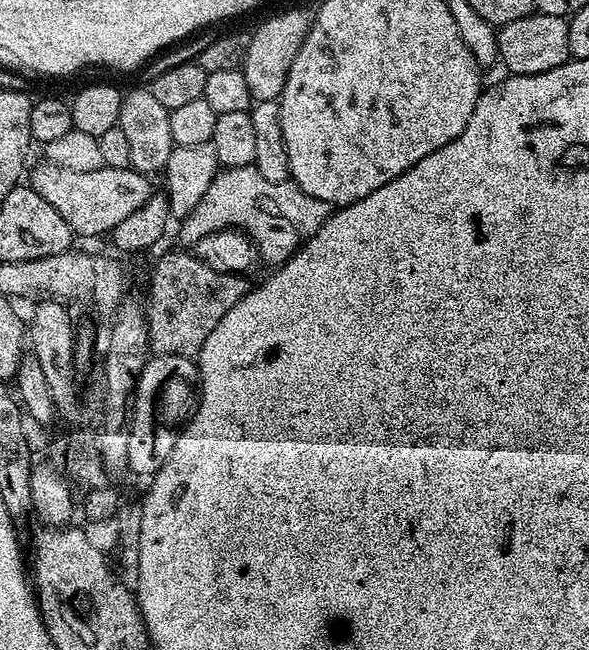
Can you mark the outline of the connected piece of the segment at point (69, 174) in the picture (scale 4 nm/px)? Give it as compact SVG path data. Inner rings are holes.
M40 162L32 172L30 187L58 214L62 214L62 222L70 226L77 237L104 236L107 237L125 219L134 214L154 194L154 188L147 175L137 172L135 168L106 168L89 170L87 174L78 174L78 170L62 170L62 166Z

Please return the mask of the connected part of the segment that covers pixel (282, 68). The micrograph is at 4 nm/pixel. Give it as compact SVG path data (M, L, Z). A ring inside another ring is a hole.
M292 8L266 19L253 33L251 32L242 71L255 101L279 99L285 88L290 66L293 65L294 58L311 28L311 21L310 12Z

